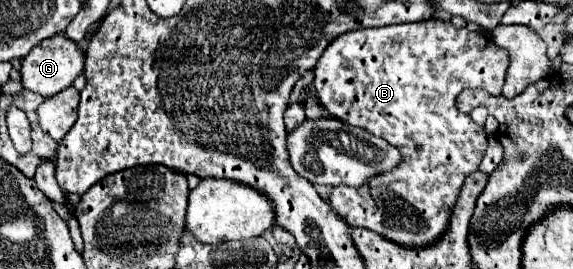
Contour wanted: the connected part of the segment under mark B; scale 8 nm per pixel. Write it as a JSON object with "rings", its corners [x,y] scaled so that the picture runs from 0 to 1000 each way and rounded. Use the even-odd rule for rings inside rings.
{"rings":[[[766,67],[647,112],[616,112],[581,149],[546,268],[546,327],[557,379],[588,446],[630,468],[644,498],[665,506],[679,535],[693,543],[707,595],[686,639],[654,654],[654,669],[630,699],[581,699],[574,729],[578,773],[599,803],[613,848],[627,840],[651,855],[693,907],[728,914],[763,892],[763,877],[777,862],[784,773],[791,773],[791,743],[798,743],[808,669],[836,625],[850,558],[846,483],[839,483],[818,424],[798,401],[798,357],[812,327],[832,327],[871,357],[885,245],[885,193],[867,178],[853,134],[818,119],[815,104],[794,104],[787,82]]]}

